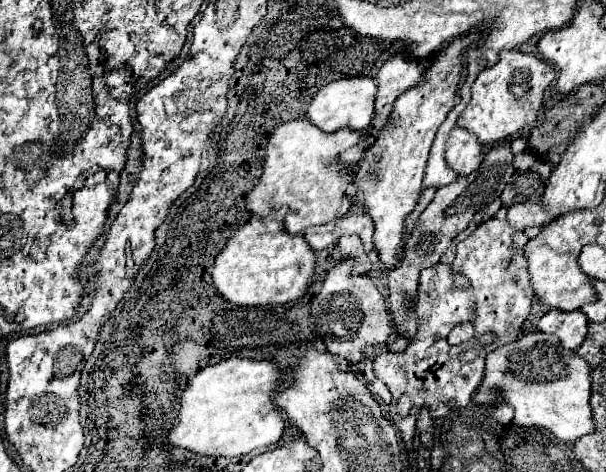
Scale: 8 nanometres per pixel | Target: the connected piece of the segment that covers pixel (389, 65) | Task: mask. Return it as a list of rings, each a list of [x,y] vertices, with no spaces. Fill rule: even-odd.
[[[403,53],[391,57],[389,61],[385,61],[385,65],[381,67],[377,81],[379,81],[379,91],[377,91],[377,115],[373,125],[369,127],[369,135],[377,135],[391,119],[391,111],[393,111],[393,103],[395,99],[405,93],[407,89],[423,83],[425,79],[425,67],[417,61],[407,59]]]

